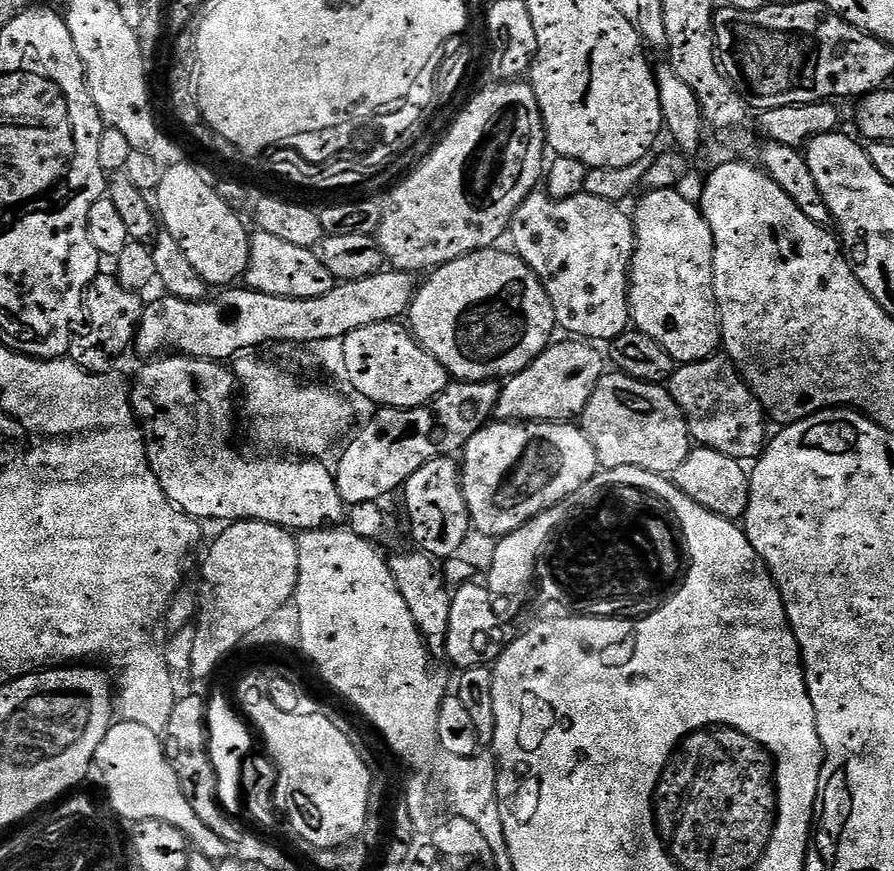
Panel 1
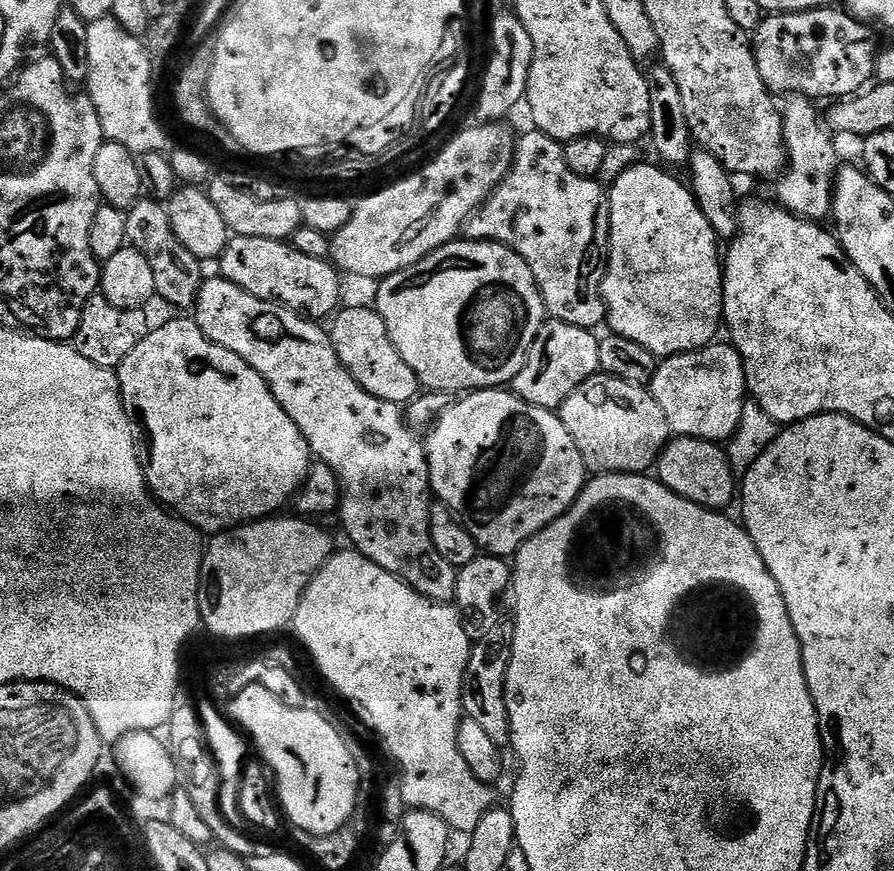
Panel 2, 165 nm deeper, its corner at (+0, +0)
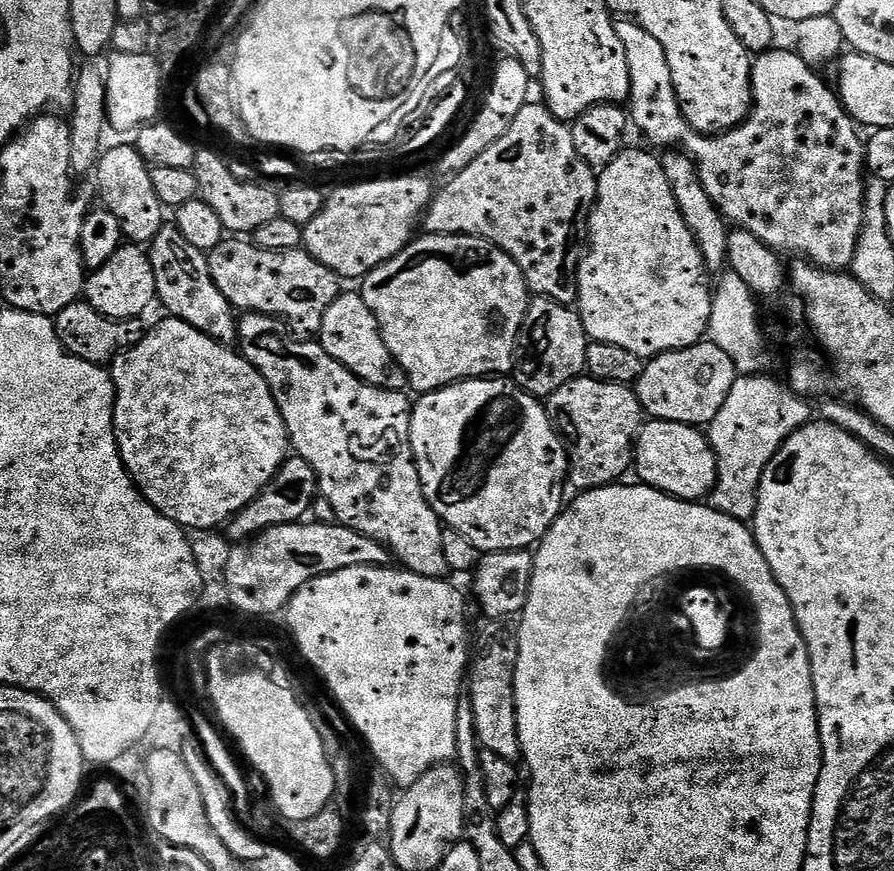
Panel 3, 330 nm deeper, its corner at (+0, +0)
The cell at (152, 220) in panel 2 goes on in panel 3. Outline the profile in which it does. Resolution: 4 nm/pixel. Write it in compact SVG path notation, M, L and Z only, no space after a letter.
M172 222L165 223L158 230L146 251L150 266L154 266L156 299L167 315L194 326L194 330L222 345L235 345L238 340L238 316L230 301L218 290L208 269L206 253L198 250L198 246L190 246L190 242L182 238L182 230L178 230Z

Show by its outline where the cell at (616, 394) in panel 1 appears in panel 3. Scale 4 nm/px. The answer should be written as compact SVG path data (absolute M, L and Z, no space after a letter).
M581 374L566 382L566 386L554 390L554 394L547 397L546 407L549 418L556 425L568 450L568 484L571 487L576 487L580 492L588 492L591 488L604 488L627 477L624 475L630 472L634 464L636 438L646 420L645 410L629 385L607 384Z

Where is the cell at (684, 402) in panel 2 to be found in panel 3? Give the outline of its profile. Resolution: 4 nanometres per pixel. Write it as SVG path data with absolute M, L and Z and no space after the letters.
M701 342L677 352L651 357L634 385L634 391L645 413L653 420L707 426L718 410L722 410L722 402L726 402L726 394L730 394L730 386L734 386L737 375L729 354L714 344Z

